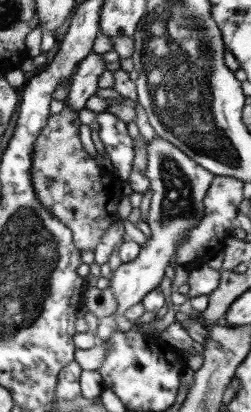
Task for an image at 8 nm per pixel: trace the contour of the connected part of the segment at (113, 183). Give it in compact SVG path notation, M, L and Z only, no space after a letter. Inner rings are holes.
M63 106L47 122L33 141L31 151L31 186L40 206L72 231L75 248L93 252L105 229L119 220L117 202L123 196L123 186L115 172L108 172L91 157L79 141L78 111Z

